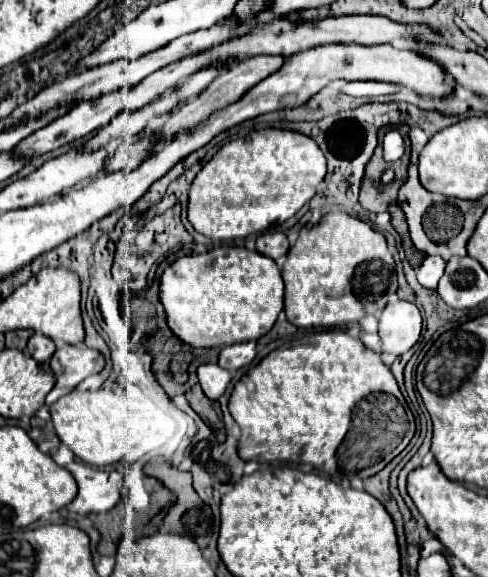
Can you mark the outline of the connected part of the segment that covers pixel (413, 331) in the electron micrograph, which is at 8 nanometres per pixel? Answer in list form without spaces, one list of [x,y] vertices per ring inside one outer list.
[[[389,300],[381,318],[379,318],[379,336],[381,336],[381,350],[387,354],[403,354],[421,334],[421,314],[417,306],[409,300]]]

